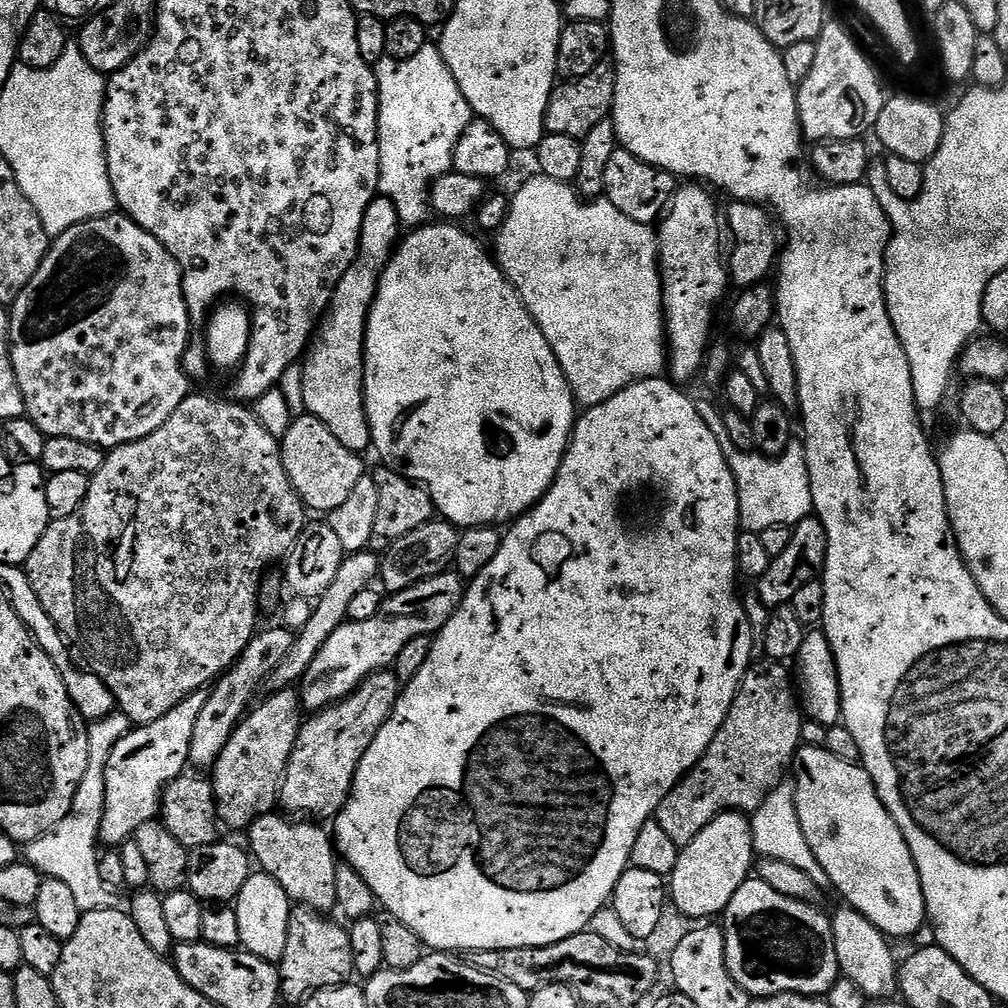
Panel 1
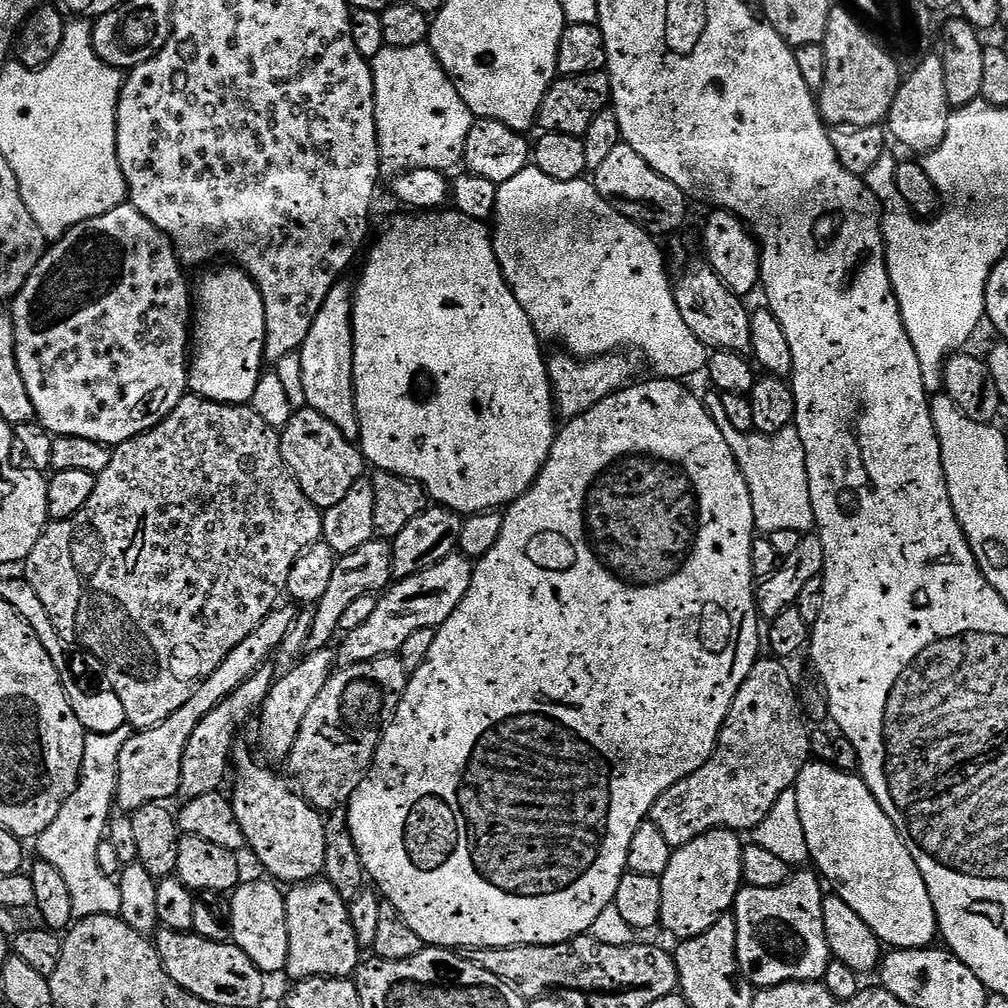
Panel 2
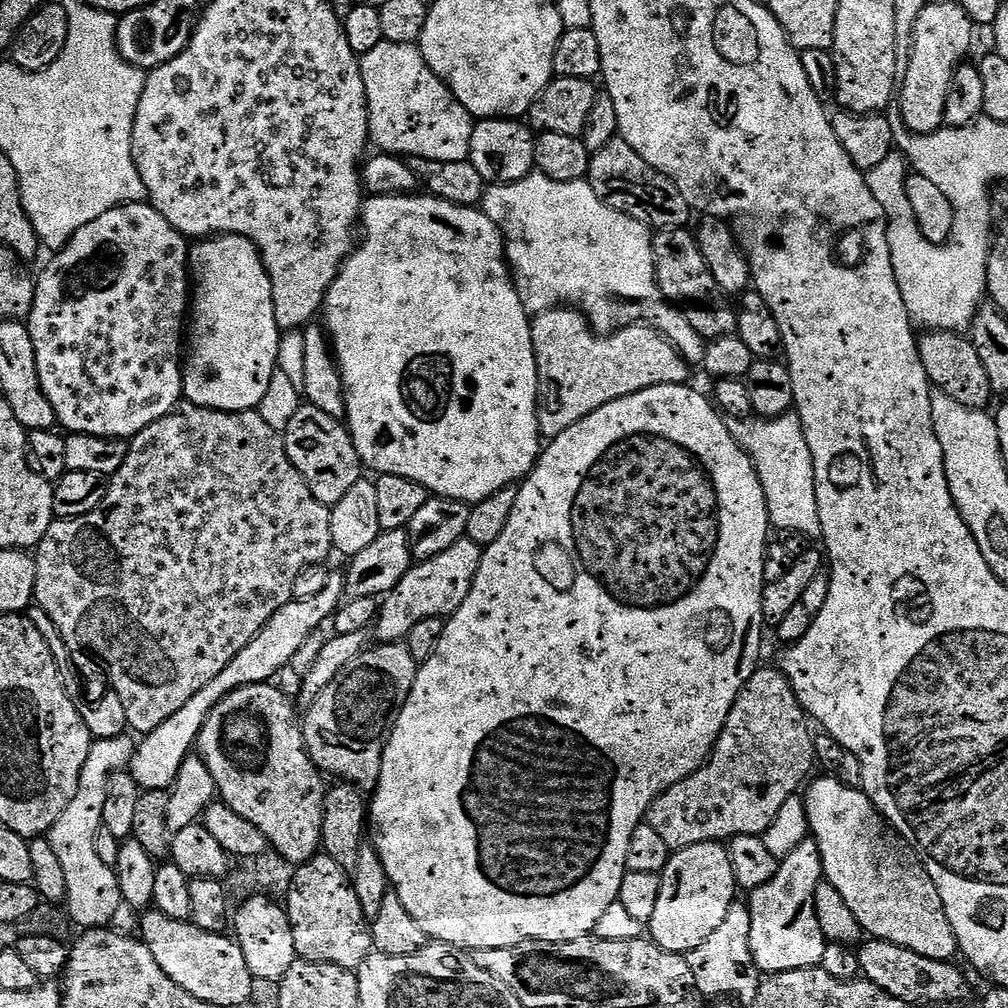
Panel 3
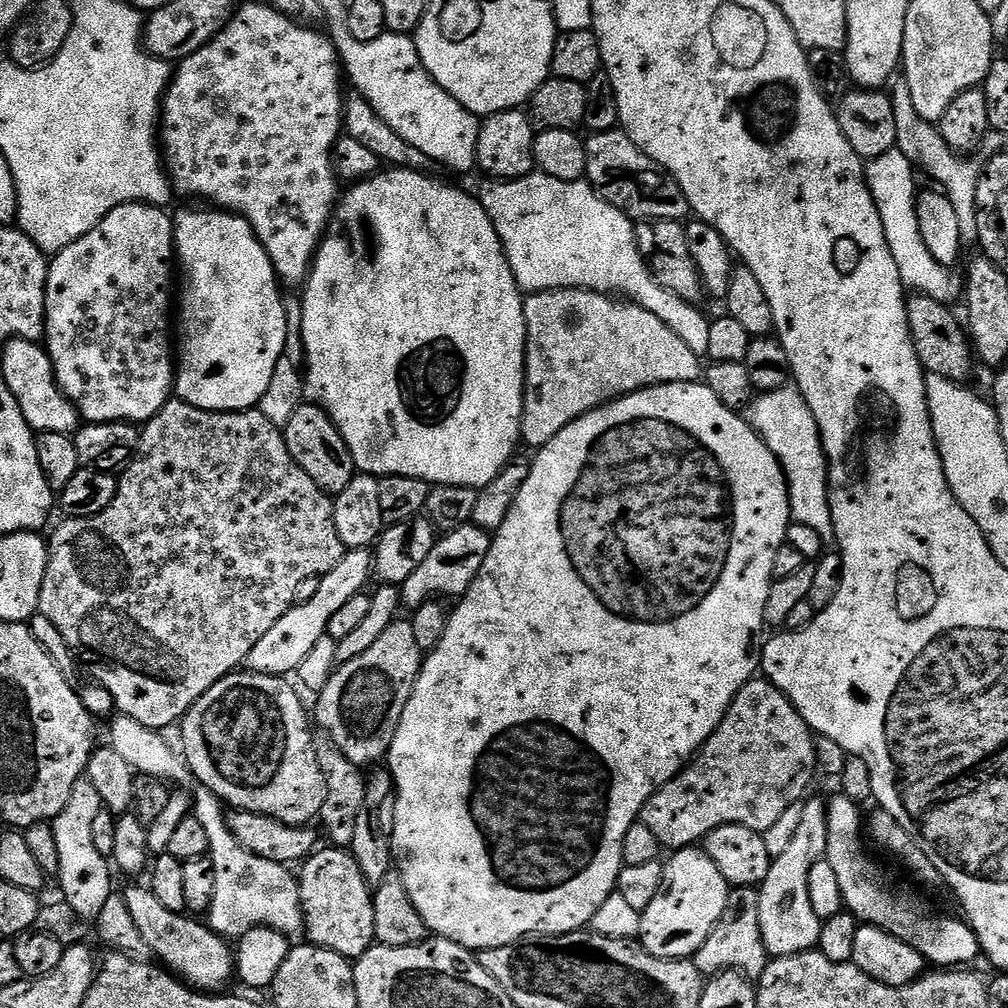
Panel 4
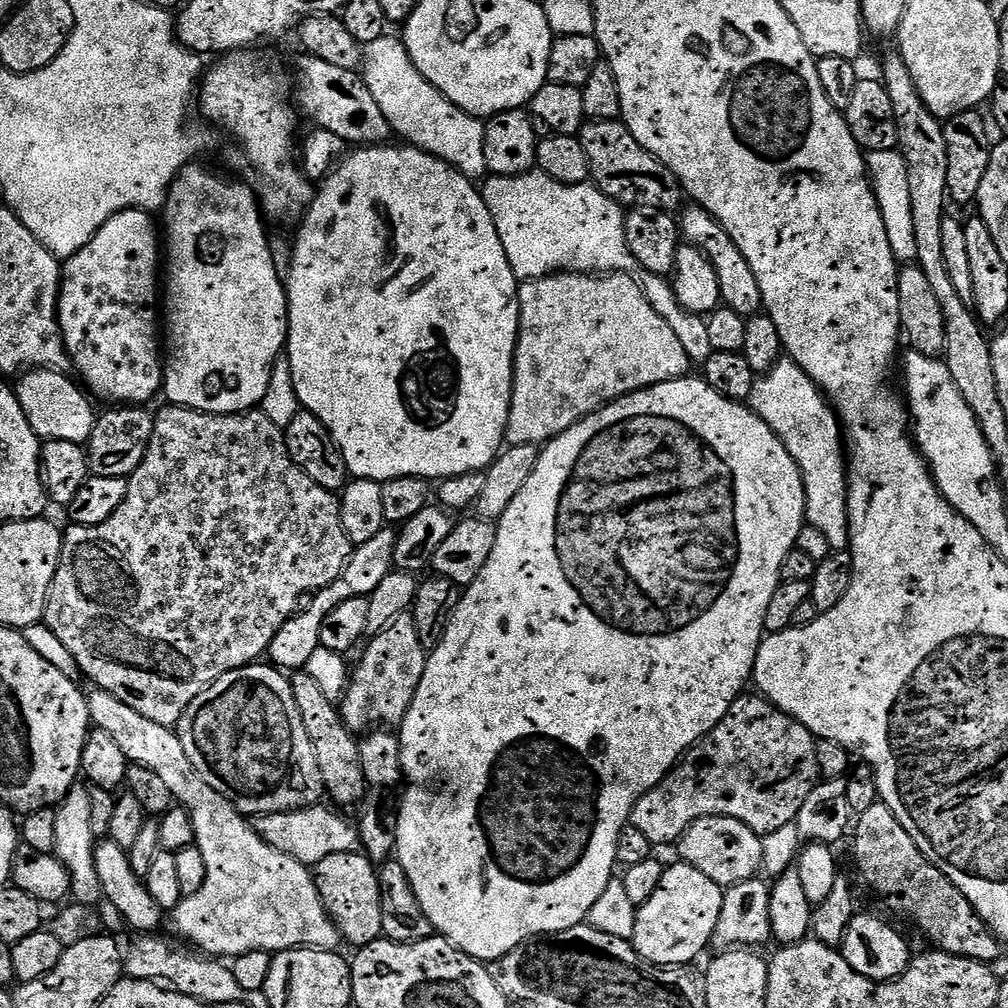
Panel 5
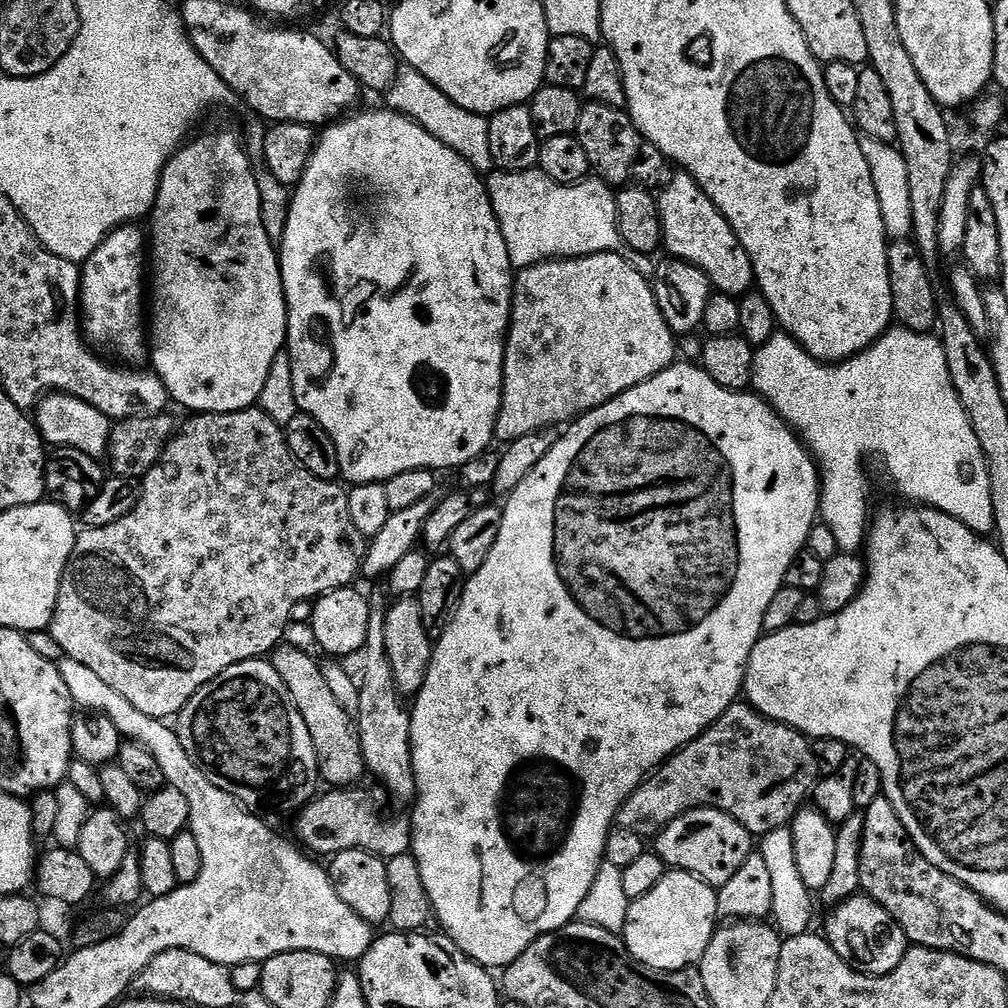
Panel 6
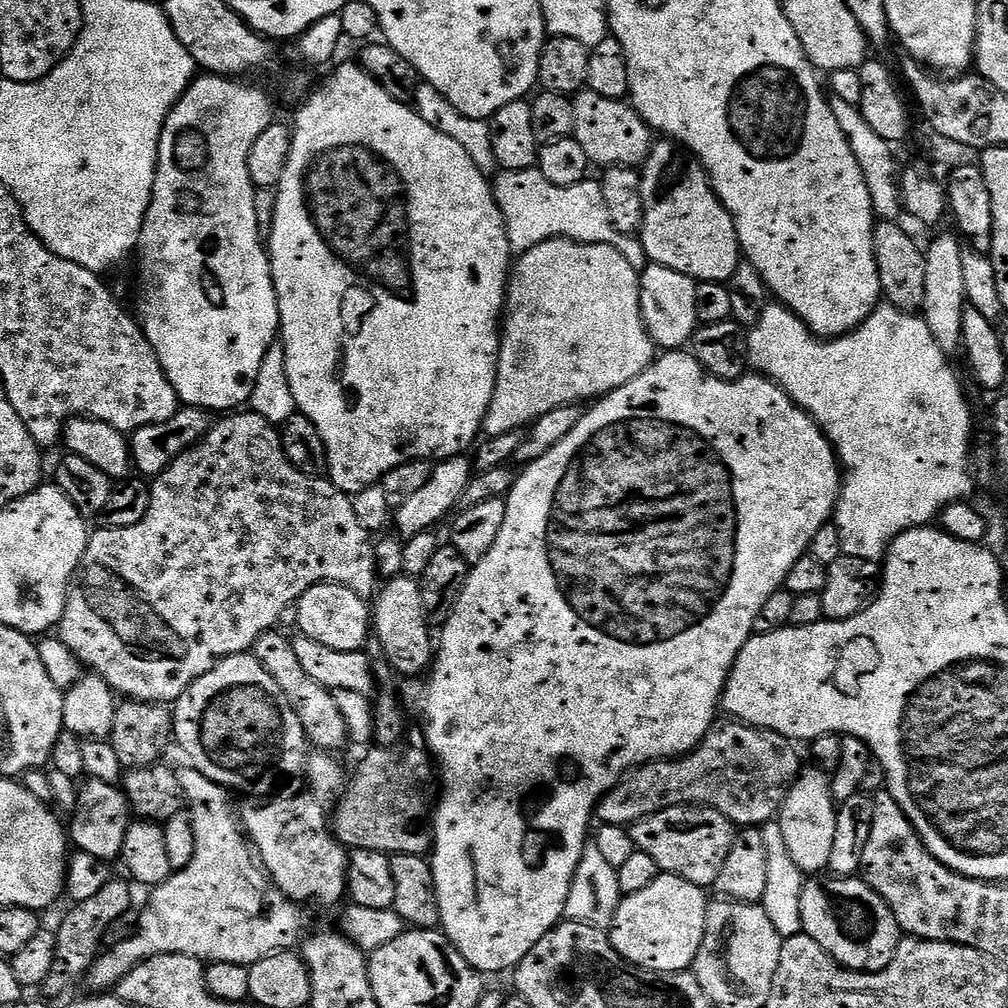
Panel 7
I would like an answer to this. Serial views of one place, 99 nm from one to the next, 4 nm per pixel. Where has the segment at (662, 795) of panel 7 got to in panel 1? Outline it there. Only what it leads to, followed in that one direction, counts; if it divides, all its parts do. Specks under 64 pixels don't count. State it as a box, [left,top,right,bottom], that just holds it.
[654,662,802,846]

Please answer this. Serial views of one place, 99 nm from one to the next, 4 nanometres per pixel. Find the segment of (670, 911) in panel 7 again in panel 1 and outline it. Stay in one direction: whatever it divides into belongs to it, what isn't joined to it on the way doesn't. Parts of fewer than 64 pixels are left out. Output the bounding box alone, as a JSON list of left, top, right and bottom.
[670,812,756,922]

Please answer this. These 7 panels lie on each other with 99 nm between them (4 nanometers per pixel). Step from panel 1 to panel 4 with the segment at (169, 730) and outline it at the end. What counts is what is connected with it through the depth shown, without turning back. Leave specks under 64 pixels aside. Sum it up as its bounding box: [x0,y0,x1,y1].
[246,548,373,678]

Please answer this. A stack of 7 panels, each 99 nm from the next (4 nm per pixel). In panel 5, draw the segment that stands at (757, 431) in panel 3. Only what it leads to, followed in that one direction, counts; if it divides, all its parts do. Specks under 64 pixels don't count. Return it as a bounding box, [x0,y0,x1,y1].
[746,359,848,552]

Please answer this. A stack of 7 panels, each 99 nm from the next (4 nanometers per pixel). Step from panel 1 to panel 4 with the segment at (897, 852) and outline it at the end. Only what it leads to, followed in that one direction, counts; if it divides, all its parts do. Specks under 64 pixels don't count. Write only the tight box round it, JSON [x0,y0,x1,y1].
[826,794,981,970]

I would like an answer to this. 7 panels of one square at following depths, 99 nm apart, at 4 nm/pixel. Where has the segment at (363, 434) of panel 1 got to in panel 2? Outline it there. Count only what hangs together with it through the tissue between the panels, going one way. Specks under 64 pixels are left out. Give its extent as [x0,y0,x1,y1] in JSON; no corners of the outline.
[299,283,360,442]

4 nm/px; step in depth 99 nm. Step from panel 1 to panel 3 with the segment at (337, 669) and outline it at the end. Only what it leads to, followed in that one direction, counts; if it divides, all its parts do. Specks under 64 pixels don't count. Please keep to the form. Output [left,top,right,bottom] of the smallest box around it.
[374,538,484,644]

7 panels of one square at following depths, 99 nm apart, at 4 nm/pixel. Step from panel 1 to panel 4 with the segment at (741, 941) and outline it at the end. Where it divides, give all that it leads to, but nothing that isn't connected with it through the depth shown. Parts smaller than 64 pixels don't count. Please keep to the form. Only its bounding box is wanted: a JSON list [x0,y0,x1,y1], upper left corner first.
[758,798,829,957]

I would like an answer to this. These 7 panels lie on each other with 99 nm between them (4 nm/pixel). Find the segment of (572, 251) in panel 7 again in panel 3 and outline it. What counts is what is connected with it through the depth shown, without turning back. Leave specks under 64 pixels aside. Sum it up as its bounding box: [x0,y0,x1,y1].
[531,306,688,438]

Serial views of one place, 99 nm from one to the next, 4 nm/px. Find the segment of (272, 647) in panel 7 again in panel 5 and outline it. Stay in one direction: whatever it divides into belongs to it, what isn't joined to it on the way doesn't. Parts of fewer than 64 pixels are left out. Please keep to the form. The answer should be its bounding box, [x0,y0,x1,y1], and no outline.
[291,670,366,810]

